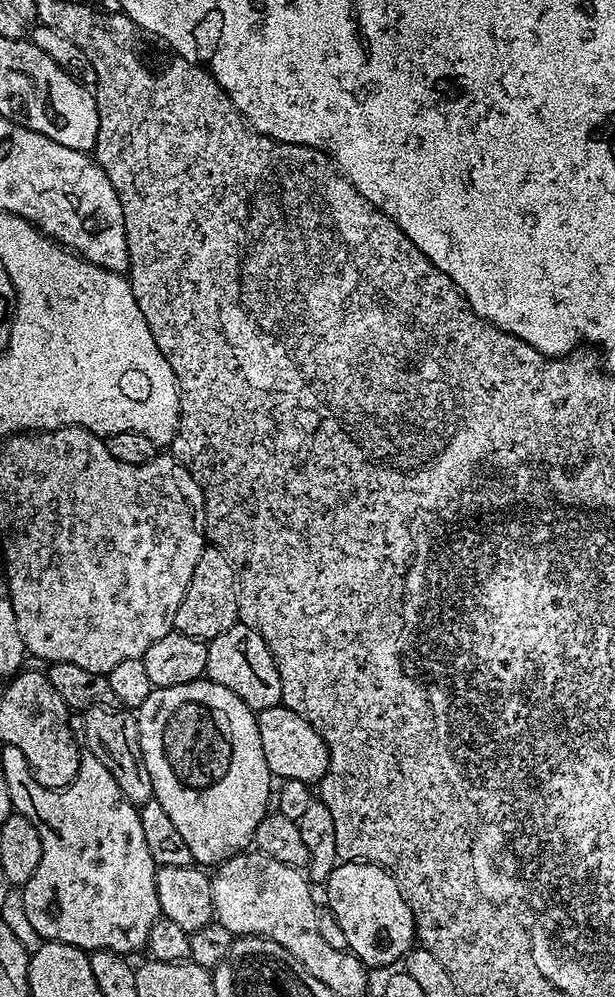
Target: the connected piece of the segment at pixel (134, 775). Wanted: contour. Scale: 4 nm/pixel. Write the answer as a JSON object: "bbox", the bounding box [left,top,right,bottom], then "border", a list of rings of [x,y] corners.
{"bbox":[82,706,153,806],"border":[[[94,706],[83,709],[82,716],[84,716],[83,743],[87,751],[92,752],[94,758],[98,758],[102,766],[106,766],[106,770],[110,770],[114,782],[118,782],[118,790],[122,790],[124,797],[137,806],[153,799],[152,783],[150,774],[146,771],[146,762],[142,758],[142,746],[135,715],[119,706],[115,708]]]}

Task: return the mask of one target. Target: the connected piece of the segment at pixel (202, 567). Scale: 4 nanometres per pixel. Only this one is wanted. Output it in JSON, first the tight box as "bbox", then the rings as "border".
{"bbox":[173,547,240,642],"border":[[[205,547],[203,554],[198,558],[198,566],[194,566],[190,586],[186,586],[182,606],[178,606],[178,614],[174,614],[173,629],[205,642],[230,630],[230,626],[238,623],[240,614],[237,591],[236,568],[229,562],[228,555],[220,548]]]}

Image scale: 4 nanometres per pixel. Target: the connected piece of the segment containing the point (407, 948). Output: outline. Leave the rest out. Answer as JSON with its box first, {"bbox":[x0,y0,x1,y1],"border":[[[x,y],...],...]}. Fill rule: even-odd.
{"bbox":[326,862,417,969],"border":[[[340,862],[329,874],[326,887],[326,908],[333,912],[346,934],[347,951],[353,952],[369,969],[399,965],[412,951],[417,943],[414,914],[387,868],[363,862]]]}

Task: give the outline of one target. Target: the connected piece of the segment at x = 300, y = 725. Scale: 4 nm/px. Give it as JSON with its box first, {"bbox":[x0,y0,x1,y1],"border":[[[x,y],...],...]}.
{"bbox":[256,706,328,786],"border":[[[283,706],[262,710],[256,721],[262,734],[266,766],[272,771],[273,777],[306,782],[309,786],[319,785],[320,779],[328,773],[328,744],[320,731],[310,722],[306,722],[306,718]]]}

